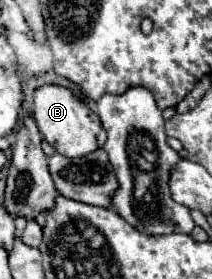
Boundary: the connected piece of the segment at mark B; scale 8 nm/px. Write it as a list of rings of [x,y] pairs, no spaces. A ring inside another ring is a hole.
[[[42,85],[34,89],[34,105],[32,113],[42,137],[66,157],[84,157],[98,149],[96,135],[100,131],[100,123],[90,105],[78,97],[72,89],[60,85]]]

